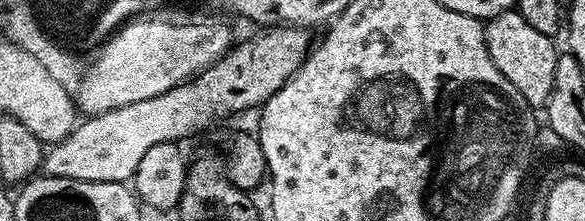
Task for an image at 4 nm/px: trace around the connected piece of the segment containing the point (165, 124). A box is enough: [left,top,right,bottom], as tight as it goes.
[41,26,312,182]

